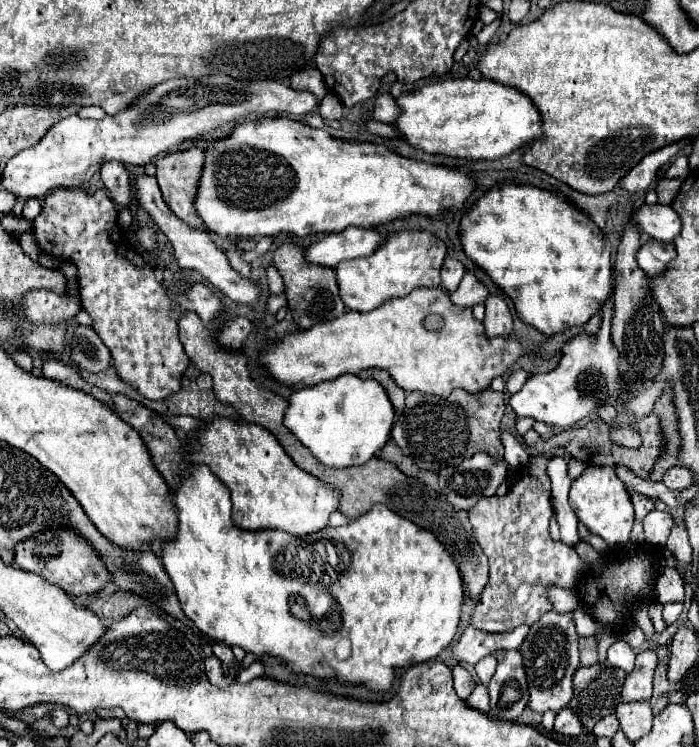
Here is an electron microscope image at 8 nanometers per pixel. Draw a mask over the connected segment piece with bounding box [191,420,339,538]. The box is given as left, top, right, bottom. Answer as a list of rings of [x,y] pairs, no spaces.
[[[219,420],[219,424],[205,424],[201,432],[191,436],[201,444],[195,460],[207,464],[229,488],[233,500],[233,524],[241,530],[283,530],[303,538],[327,528],[331,514],[339,508],[339,492],[297,468],[277,438],[261,426],[239,422],[227,424],[227,420]]]

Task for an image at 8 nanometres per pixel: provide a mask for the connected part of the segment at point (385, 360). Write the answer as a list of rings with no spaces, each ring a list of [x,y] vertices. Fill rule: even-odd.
[[[419,288],[409,296],[391,300],[367,314],[345,312],[331,322],[287,334],[261,356],[261,362],[275,380],[287,386],[299,382],[313,386],[323,380],[335,380],[341,374],[383,368],[391,372],[397,386],[405,392],[419,390],[447,398],[455,388],[463,388],[469,394],[483,392],[493,378],[507,374],[521,354],[523,348],[517,338],[489,338],[483,322],[473,316],[471,308],[455,306],[449,292],[443,288]],[[429,314],[443,316],[443,328],[427,330],[423,320]]]

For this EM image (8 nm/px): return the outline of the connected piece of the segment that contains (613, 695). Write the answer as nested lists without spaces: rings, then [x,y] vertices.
[[[609,662],[593,664],[589,668],[581,666],[573,676],[573,698],[569,702],[569,708],[579,716],[585,730],[593,730],[595,724],[603,718],[615,712],[617,704],[621,702],[621,686],[625,682],[625,672],[621,668],[611,666]]]

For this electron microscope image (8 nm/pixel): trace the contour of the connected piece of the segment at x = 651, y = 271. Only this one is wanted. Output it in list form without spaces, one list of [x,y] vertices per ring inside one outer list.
[[[653,240],[641,246],[637,254],[637,262],[639,262],[639,268],[647,272],[647,276],[659,278],[667,272],[667,266],[675,260],[675,256],[677,256],[677,250],[673,244],[663,244]]]

